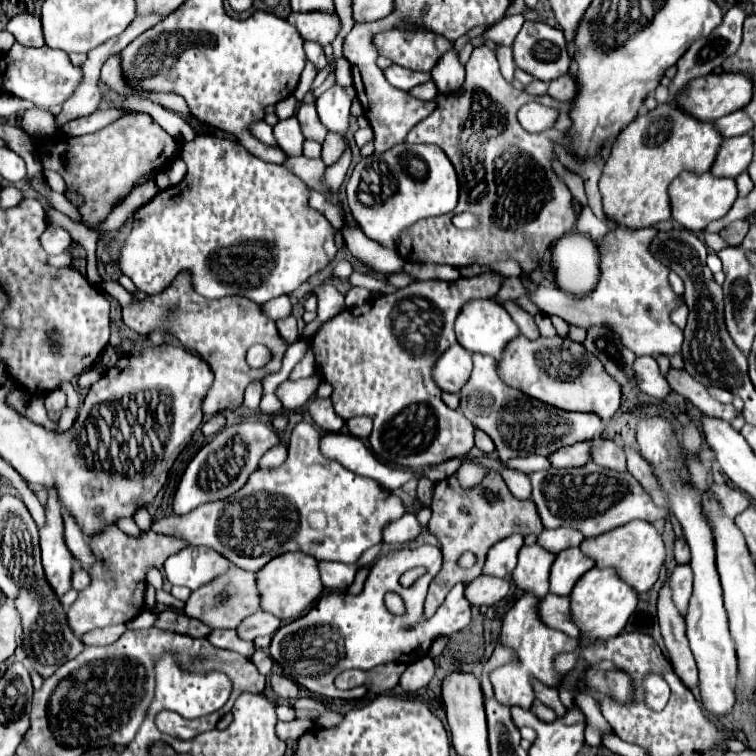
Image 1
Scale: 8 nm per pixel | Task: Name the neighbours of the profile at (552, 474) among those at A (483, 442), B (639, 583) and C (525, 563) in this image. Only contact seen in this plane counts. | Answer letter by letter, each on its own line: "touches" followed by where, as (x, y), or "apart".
A: apart
B: touches (619, 526)
C: apart

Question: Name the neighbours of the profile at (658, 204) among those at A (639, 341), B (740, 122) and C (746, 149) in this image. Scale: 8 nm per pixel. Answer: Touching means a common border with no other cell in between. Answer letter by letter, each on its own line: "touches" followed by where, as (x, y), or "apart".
A: touches (636, 229)
B: touches (718, 131)
C: touches (715, 156)

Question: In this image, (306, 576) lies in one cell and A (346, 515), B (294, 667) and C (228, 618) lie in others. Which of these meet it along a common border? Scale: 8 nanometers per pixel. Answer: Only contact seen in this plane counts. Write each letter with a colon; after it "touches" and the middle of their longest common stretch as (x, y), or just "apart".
A: touches (287, 552)
B: touches (292, 619)
C: touches (258, 591)

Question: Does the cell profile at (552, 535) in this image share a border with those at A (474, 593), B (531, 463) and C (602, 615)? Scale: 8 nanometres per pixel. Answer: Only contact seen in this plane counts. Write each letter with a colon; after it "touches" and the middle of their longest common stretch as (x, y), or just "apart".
A: apart
B: apart
C: apart

